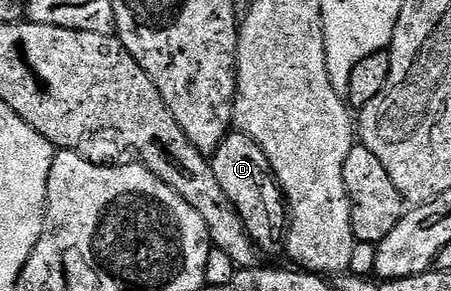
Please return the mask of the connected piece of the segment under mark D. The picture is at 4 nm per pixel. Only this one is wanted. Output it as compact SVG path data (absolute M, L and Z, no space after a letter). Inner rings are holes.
M239 131L229 132L212 154L210 161L215 178L227 197L234 203L247 233L261 252L274 253L283 248L286 239L288 212L283 192L265 153L250 136Z

